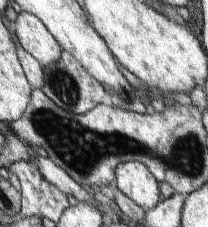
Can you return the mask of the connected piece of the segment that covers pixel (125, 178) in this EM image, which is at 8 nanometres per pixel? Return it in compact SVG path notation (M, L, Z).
M125 162L118 165L115 187L144 210L153 209L161 199L155 176L143 162Z

